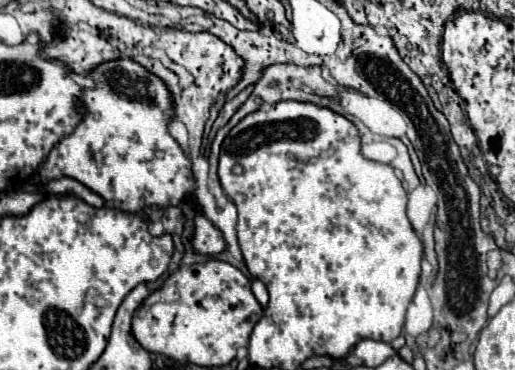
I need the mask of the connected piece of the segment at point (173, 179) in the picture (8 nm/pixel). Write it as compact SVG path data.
M128 58L108 60L104 64L98 64L90 72L90 78L94 82L94 88L82 90L84 118L80 120L80 124L74 128L72 134L62 138L62 154L60 146L52 148L48 160L40 164L38 174L30 182L36 186L44 186L48 180L68 176L82 182L98 196L102 196L108 208L120 208L122 212L132 212L132 214L144 210L150 204L164 210L168 206L178 206L180 202L188 202L192 208L198 210L200 206L192 200L192 194L196 190L192 164L184 156L182 146L172 138L168 130L172 122L172 94L168 92L164 80L160 80L156 74L148 72L144 66Z

